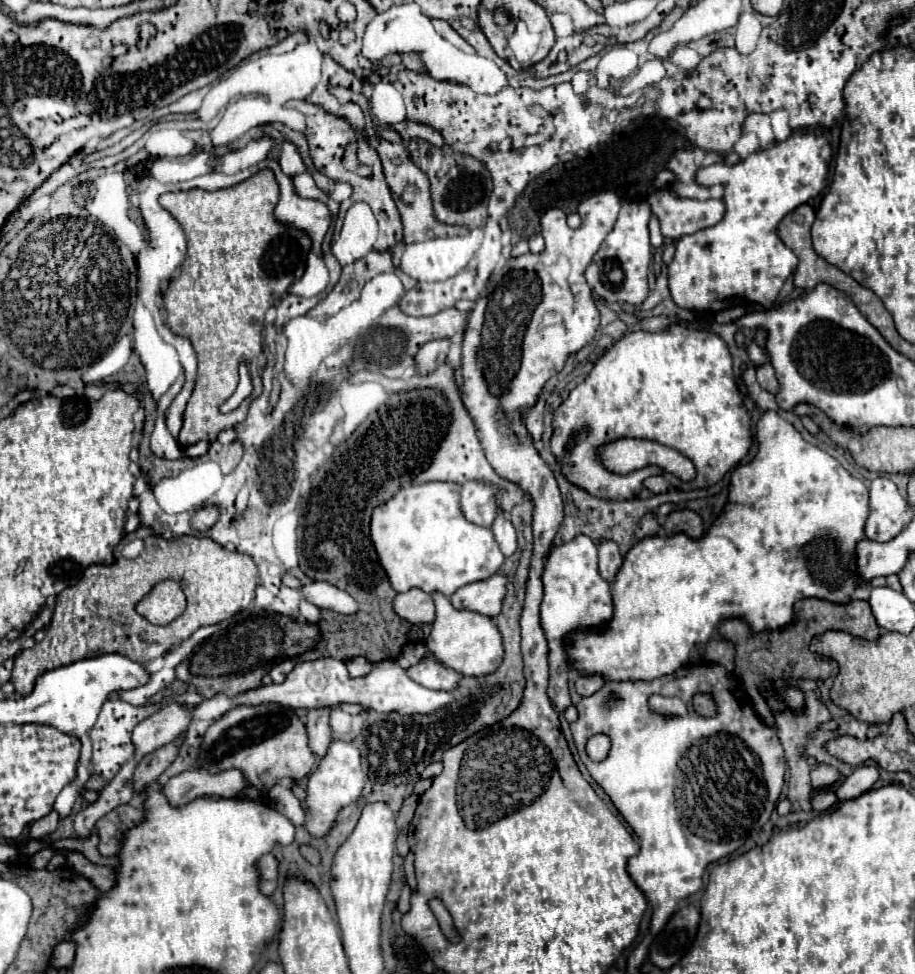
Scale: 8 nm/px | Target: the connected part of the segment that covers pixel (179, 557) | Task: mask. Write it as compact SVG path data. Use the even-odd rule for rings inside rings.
M143 525L135 531L135 537L145 541L145 549L139 557L127 559L117 549L117 561L113 565L87 567L77 585L67 587L57 595L53 619L45 631L45 639L37 647L21 651L15 657L11 683L19 695L29 695L35 687L35 681L45 671L101 653L119 653L133 661L149 663L173 645L185 641L199 627L217 625L245 609L255 599L257 565L249 555L227 551L213 539L171 537L167 541L151 527ZM163 579L181 581L189 605L181 617L165 627L159 627L141 617L135 611L135 605L155 583Z

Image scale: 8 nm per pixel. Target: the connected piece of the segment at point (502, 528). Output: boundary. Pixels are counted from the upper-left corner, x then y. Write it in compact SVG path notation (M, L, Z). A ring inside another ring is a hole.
M499 513L495 523L491 525L491 529L493 529L495 541L499 543L499 549L503 551L503 555L511 557L517 549L517 537L515 537L515 529L513 529L509 517L505 513Z

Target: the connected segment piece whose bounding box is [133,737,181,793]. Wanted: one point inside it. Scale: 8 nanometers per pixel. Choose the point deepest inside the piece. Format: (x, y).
(151, 766)

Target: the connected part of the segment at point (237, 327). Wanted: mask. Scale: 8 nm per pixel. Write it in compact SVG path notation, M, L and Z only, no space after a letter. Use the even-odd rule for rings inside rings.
M261 169L235 187L217 191L189 189L159 197L159 203L181 223L187 235L187 257L179 277L163 293L163 309L171 331L189 337L199 357L195 389L179 433L183 447L201 439L213 441L219 431L241 423L251 401L263 391L257 361L263 353L261 329L265 311L305 273L311 251L311 237L305 231L275 219L273 209L277 201L279 185L271 169ZM243 361L253 377L253 395L235 411L223 415L219 405L233 395L237 367Z

